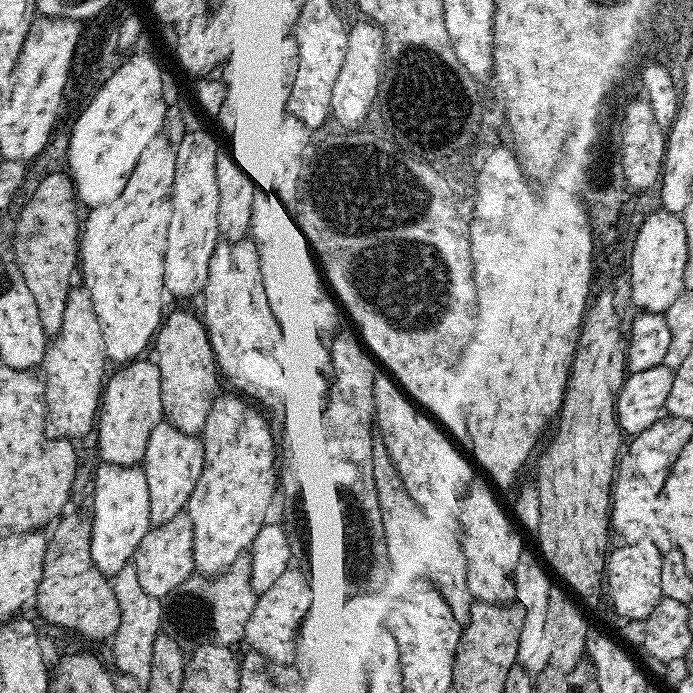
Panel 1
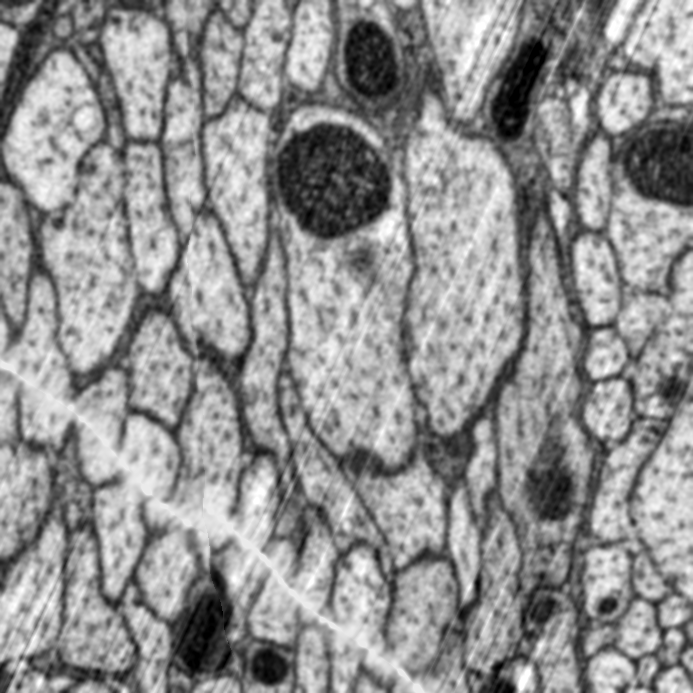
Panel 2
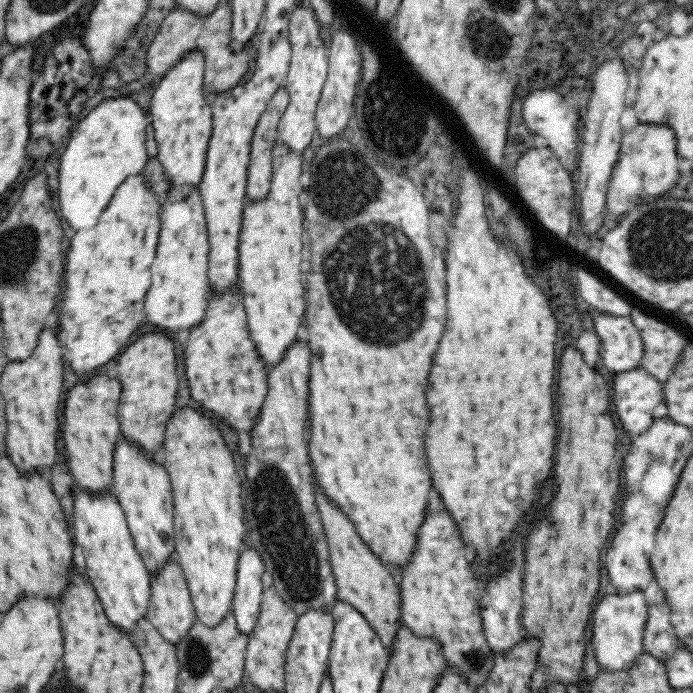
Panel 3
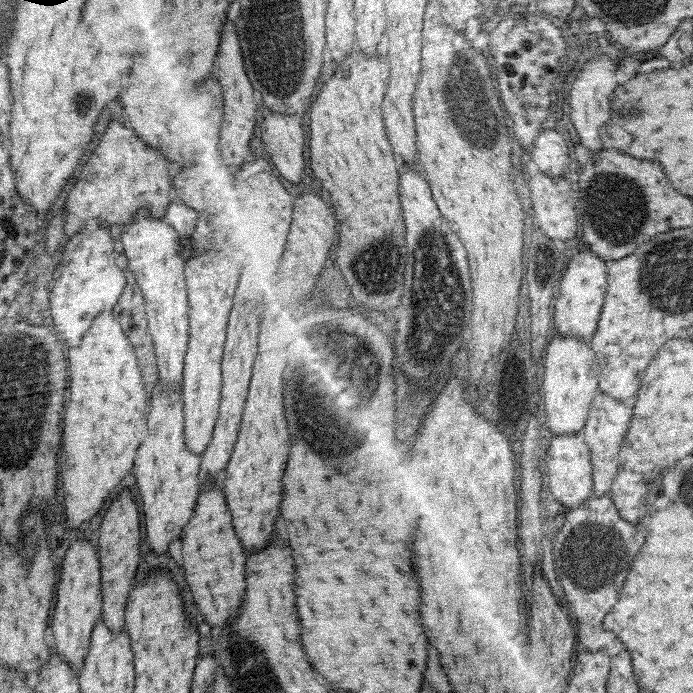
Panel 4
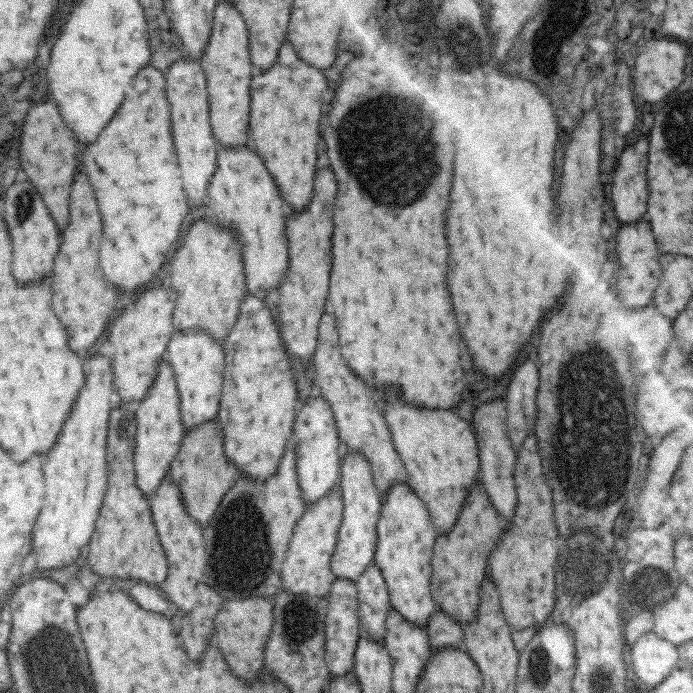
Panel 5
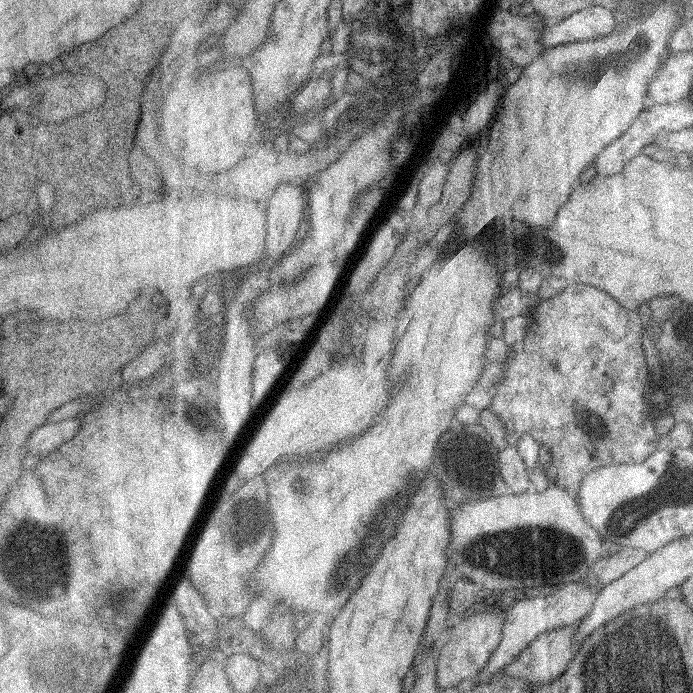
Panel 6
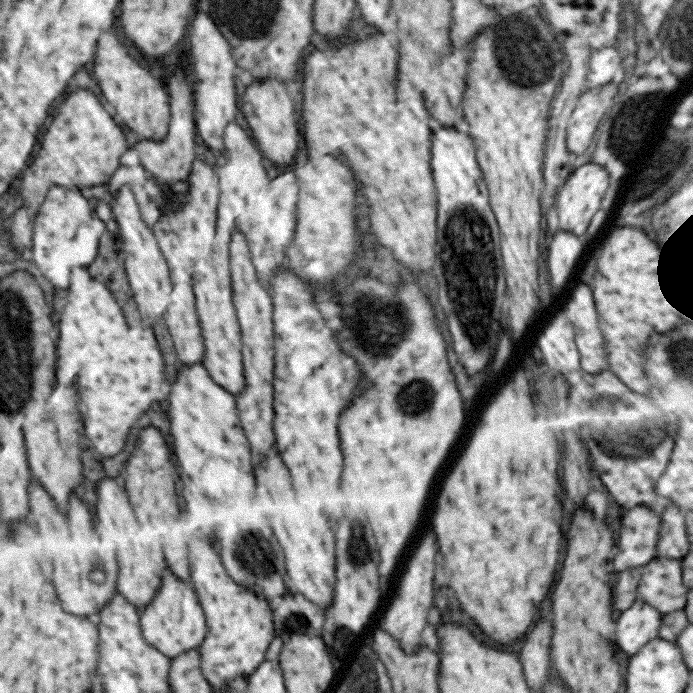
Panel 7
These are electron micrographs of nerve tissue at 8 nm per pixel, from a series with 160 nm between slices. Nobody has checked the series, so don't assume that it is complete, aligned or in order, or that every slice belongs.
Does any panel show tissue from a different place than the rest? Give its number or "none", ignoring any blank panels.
6

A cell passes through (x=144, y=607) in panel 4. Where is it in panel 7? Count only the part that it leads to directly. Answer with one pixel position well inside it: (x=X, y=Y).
(x=238, y=625)

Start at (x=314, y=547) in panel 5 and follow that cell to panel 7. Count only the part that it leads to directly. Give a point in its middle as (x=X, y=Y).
(x=307, y=668)

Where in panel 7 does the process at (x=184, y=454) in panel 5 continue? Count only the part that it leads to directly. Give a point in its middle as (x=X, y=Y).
(x=188, y=685)

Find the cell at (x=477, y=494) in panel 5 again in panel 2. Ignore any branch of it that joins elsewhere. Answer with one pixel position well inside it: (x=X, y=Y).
(x=425, y=597)

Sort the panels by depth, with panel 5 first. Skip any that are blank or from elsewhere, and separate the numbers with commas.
5, 2, 1, 3, 4, 7

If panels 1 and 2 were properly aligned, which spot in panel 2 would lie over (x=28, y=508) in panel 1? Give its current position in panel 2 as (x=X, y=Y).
(x=22, y=570)

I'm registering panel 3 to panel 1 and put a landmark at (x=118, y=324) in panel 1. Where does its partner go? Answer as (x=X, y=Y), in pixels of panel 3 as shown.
(x=91, y=324)

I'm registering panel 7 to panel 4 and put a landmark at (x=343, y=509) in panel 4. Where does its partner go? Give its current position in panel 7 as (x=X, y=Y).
(x=394, y=428)

